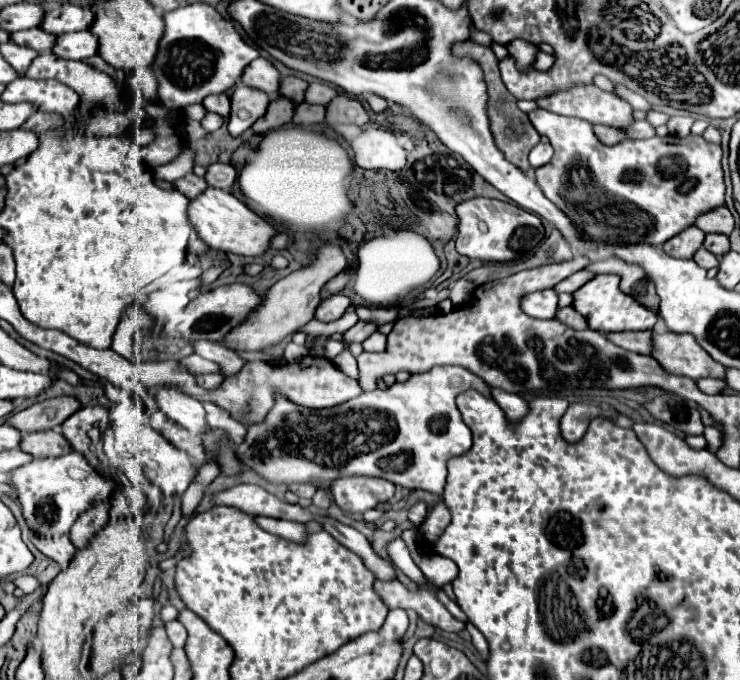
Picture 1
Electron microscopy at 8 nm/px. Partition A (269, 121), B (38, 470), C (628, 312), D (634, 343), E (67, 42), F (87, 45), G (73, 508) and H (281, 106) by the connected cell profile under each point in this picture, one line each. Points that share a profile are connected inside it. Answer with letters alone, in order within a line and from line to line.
A H
B G
C
D
E F

